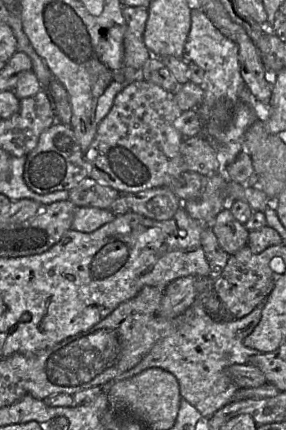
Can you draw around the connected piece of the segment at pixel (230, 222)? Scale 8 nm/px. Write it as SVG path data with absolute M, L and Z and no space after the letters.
M230 208L223 209L216 217L212 231L220 247L232 255L247 245L249 231L236 220Z

